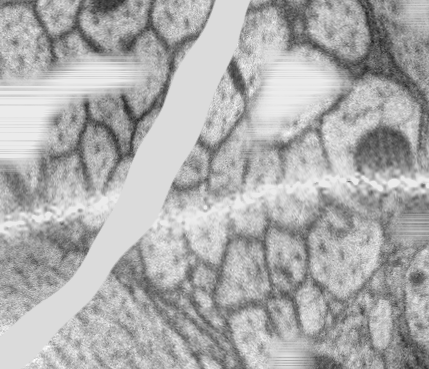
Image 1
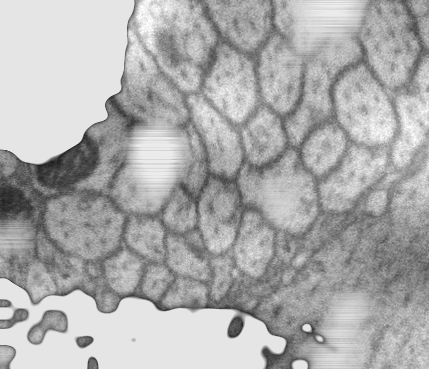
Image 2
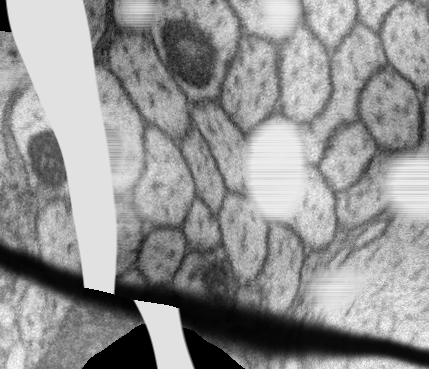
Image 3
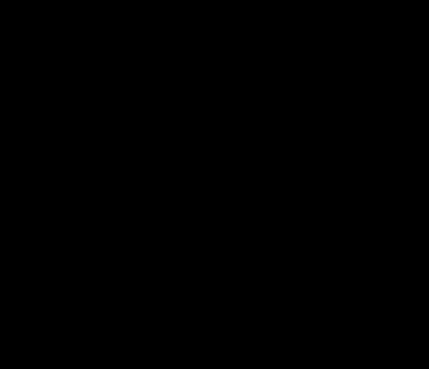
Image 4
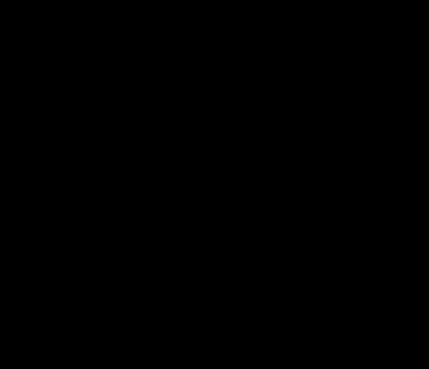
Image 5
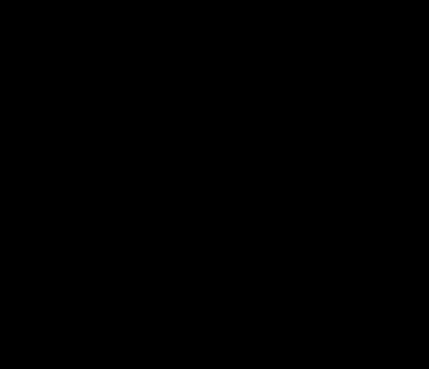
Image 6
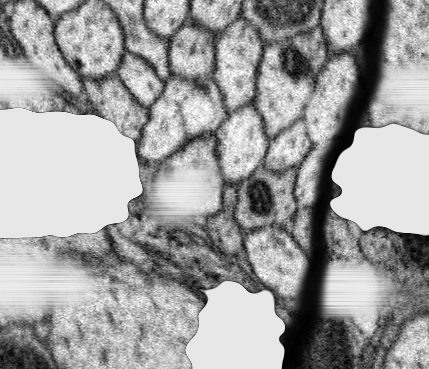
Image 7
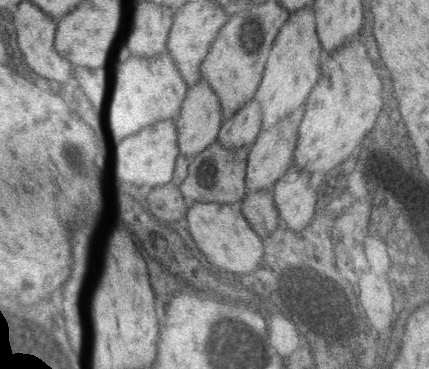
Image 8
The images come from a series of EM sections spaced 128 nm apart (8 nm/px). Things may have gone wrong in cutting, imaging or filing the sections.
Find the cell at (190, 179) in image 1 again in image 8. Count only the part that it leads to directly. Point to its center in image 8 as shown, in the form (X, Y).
(146, 25)

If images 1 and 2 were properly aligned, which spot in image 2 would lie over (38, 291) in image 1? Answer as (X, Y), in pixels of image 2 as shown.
(371, 304)

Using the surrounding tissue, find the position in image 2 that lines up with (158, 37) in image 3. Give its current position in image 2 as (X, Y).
(141, 22)

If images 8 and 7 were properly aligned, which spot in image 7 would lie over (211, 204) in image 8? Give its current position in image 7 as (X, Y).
(265, 217)

